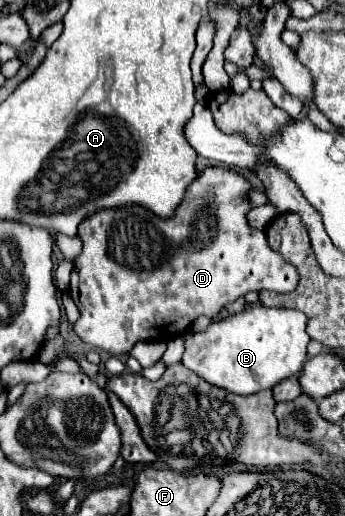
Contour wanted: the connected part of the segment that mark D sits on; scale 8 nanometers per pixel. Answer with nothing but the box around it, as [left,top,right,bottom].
[70,167,298,355]

